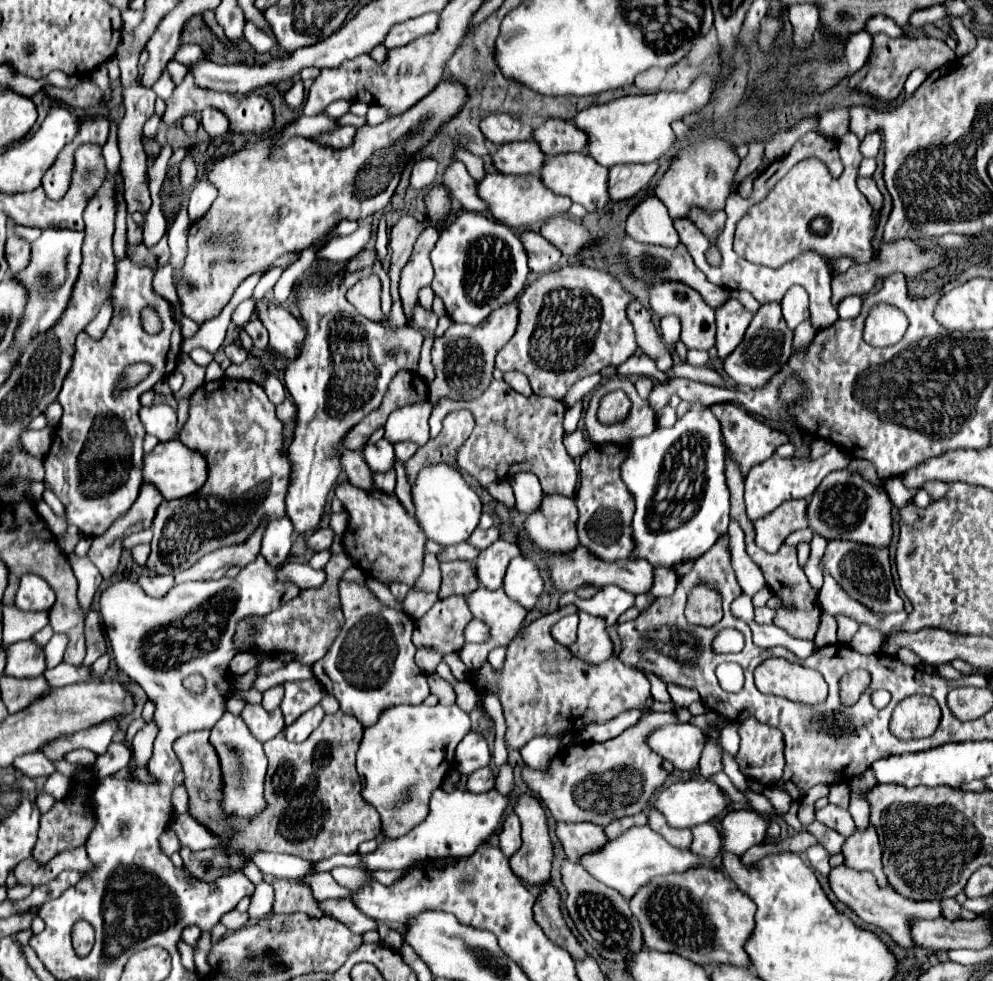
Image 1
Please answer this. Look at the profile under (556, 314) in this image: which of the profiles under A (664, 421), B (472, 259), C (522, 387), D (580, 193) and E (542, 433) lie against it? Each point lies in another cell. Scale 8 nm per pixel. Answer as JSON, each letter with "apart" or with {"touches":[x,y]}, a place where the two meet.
{"A":"apart","B":{"touches":[523,289]},"C":{"touches":[526,377]},"D":"apart","E":{"touches":[548,396]}}

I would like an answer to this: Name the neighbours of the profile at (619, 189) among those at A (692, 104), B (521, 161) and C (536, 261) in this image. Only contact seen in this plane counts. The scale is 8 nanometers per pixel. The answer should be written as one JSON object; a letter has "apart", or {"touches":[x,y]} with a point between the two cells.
{"A":{"touches":[634,163]},"B":"apart","C":"apart"}

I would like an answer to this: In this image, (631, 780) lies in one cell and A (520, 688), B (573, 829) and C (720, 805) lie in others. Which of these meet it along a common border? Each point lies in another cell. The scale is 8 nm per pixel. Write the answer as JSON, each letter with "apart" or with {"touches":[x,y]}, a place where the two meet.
{"A":{"touches":[656,712]},"B":{"touches":[582,821]},"C":{"touches":[654,796]}}

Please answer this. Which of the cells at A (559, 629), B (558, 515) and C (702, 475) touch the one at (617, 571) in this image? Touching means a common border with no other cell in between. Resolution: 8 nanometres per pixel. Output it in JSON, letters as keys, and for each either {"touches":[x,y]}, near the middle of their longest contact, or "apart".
{"A":"apart","B":{"touches":[564,552]},"C":{"touches":[643,559]}}

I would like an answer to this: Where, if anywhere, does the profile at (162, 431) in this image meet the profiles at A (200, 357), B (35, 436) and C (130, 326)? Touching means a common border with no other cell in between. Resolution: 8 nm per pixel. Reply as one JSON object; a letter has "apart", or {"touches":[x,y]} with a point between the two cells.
{"A":"apart","B":"apart","C":{"touches":[140,421]}}

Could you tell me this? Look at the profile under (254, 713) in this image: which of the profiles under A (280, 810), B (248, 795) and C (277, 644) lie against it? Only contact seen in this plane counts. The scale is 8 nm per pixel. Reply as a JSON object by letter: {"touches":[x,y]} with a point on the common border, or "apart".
{"A":{"touches":[273,737]},"B":{"touches":[250,730]},"C":"apart"}

